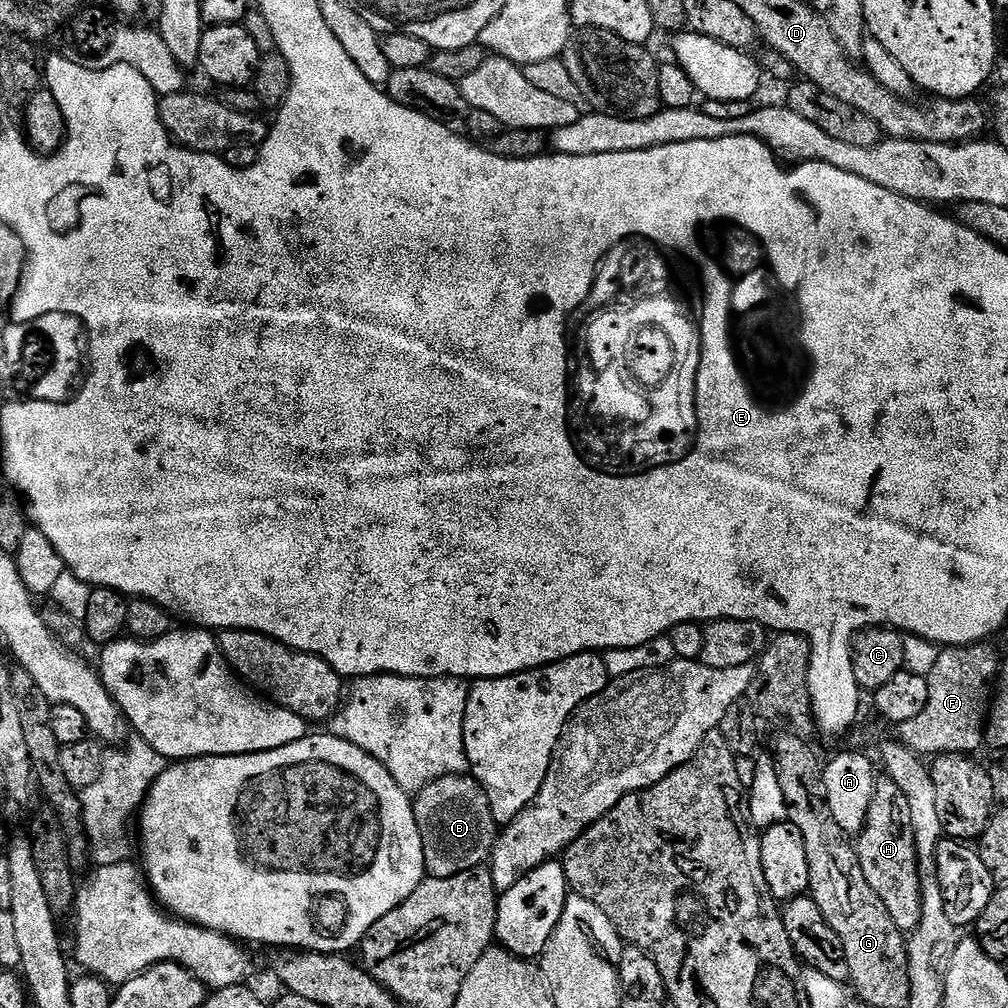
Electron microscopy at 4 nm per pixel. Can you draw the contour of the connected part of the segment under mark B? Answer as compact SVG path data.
M443 776L432 784L427 784L420 792L415 793L414 807L416 821L424 847L424 866L429 877L450 878L462 874L471 868L479 868L492 855L492 846L498 835L498 822L492 813L490 798L486 790L478 783L475 776Z

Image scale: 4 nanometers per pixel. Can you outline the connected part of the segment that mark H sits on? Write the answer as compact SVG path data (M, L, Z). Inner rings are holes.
M877 779L868 825L860 832L855 846L858 862L862 862L862 874L866 874L866 882L870 882L870 890L882 898L890 918L894 918L894 926L898 926L900 932L911 934L922 918L920 867L914 846L914 826L910 826L910 810L902 790L898 790L894 781Z

